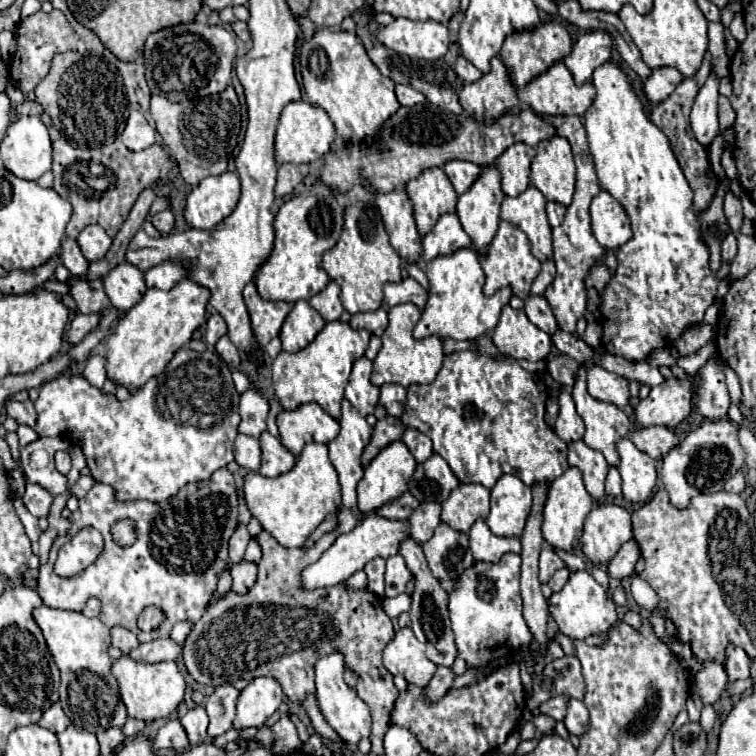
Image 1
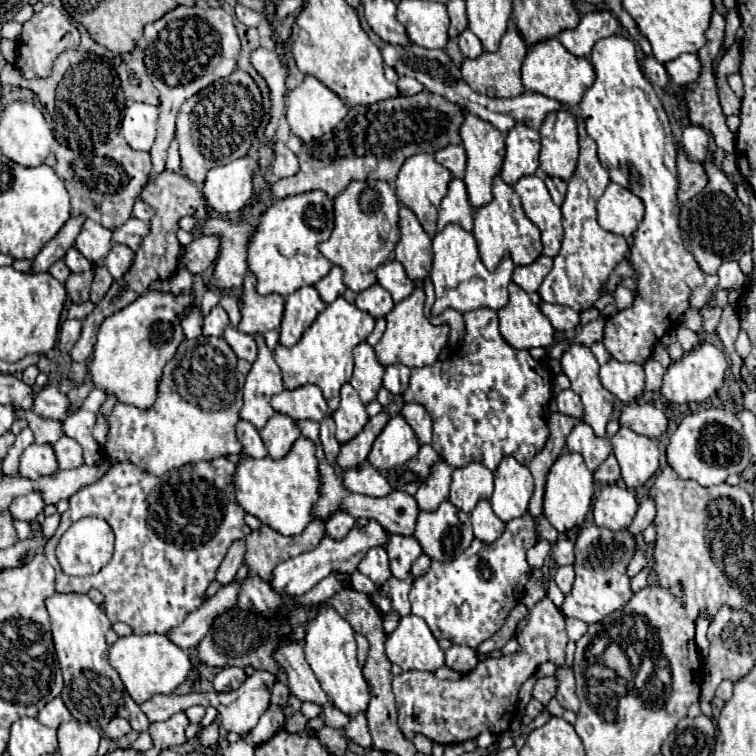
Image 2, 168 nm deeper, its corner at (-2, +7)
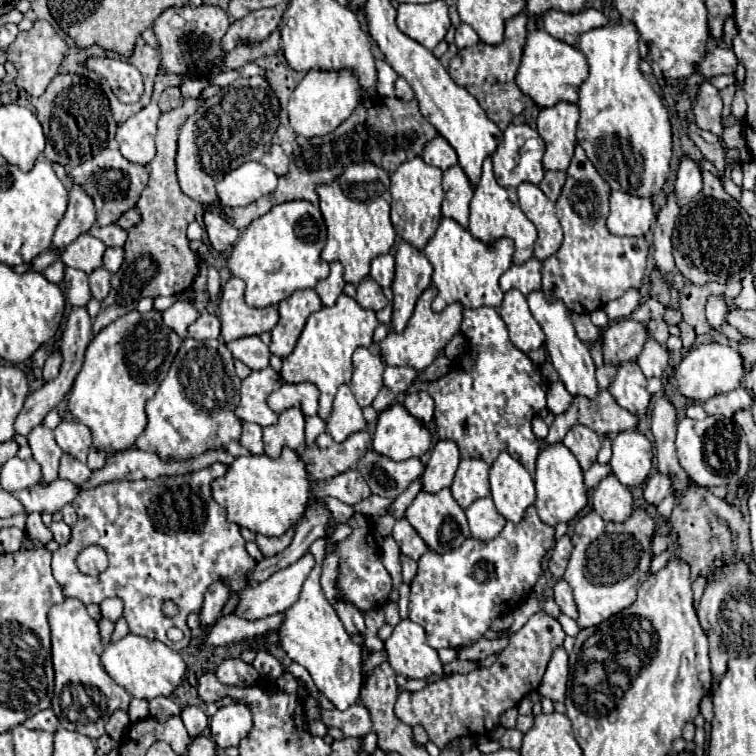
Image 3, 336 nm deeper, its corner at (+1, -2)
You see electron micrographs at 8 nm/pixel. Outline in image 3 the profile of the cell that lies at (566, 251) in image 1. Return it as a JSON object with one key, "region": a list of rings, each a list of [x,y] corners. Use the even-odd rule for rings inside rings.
{"region":[[[578,145],[576,153],[572,157],[572,163],[566,171],[566,185],[562,187],[562,193],[556,201],[556,215],[564,229],[564,243],[558,249],[558,253],[544,260],[542,267],[542,291],[550,301],[562,301],[568,311],[572,313],[592,313],[600,307],[604,307],[608,301],[618,299],[624,295],[630,287],[642,287],[646,281],[646,255],[648,255],[648,243],[644,237],[616,237],[608,233],[606,229],[606,217],[608,217],[608,199],[610,199],[610,187],[604,183],[604,179],[598,175],[590,159],[586,157],[584,149]]]}

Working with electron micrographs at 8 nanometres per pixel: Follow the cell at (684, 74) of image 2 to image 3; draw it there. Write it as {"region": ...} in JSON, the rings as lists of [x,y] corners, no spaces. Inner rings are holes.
{"region":[[[716,47],[714,51],[706,53],[704,59],[698,63],[698,73],[704,77],[714,77],[714,75],[732,75],[736,71],[736,55],[728,47]]]}

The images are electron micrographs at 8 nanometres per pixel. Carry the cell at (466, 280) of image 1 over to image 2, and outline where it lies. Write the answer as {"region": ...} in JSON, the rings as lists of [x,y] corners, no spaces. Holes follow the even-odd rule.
{"region":[[[447,224],[441,232],[433,236],[433,270],[431,280],[435,286],[435,304],[433,314],[441,314],[445,308],[455,308],[459,312],[469,312],[475,308],[493,308],[501,310],[507,304],[507,286],[513,274],[513,260],[507,256],[501,258],[499,266],[489,272],[477,252],[477,240],[471,232],[463,230],[459,224]]]}

